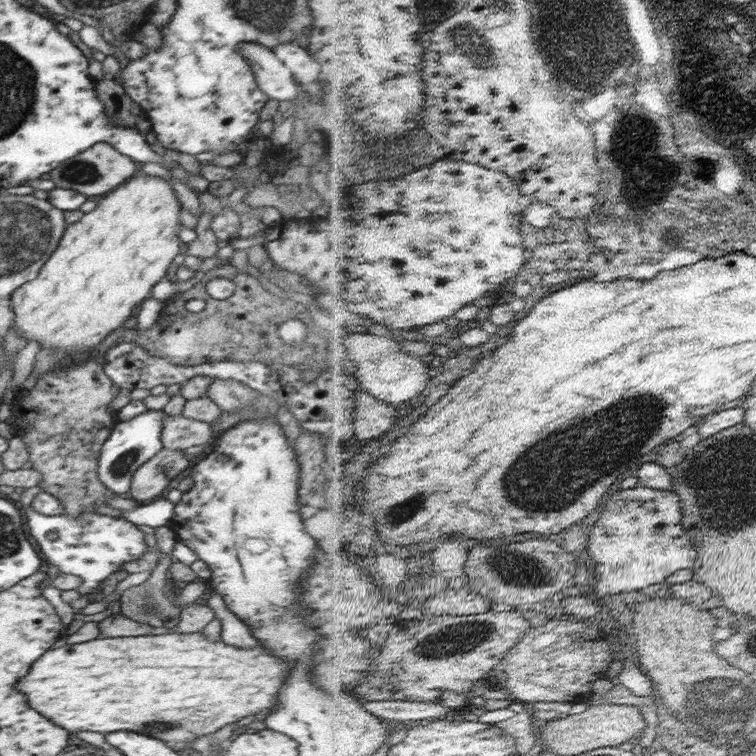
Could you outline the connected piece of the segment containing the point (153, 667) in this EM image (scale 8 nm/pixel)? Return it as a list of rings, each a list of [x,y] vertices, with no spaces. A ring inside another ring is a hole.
[[[162,634],[162,636],[140,636],[140,638],[102,638],[102,640],[92,640],[92,642],[82,642],[82,644],[68,644],[62,648],[54,648],[48,650],[44,654],[44,658],[38,662],[34,662],[34,666],[28,672],[28,678],[20,678],[16,690],[22,691],[22,695],[28,696],[28,704],[30,708],[38,710],[40,714],[44,714],[44,718],[48,718],[50,722],[66,728],[68,733],[84,732],[84,730],[92,730],[92,732],[118,732],[118,730],[132,730],[132,732],[140,732],[140,734],[150,734],[152,738],[162,738],[164,742],[182,742],[182,744],[192,744],[192,740],[196,740],[200,734],[210,734],[220,730],[226,724],[232,724],[236,720],[242,720],[244,716],[252,716],[252,714],[260,714],[264,710],[270,710],[276,706],[276,696],[278,690],[282,688],[282,684],[286,682],[288,676],[288,664],[286,662],[278,662],[268,650],[264,650],[262,646],[254,648],[254,650],[240,650],[240,648],[232,648],[226,646],[222,642],[208,642],[204,638],[204,634]]]

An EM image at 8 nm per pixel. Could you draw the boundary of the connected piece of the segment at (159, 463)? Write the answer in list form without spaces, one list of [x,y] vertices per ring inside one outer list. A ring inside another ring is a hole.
[[[163,448],[156,457],[134,471],[126,496],[141,504],[161,498],[168,484],[190,466],[191,459],[182,450]]]

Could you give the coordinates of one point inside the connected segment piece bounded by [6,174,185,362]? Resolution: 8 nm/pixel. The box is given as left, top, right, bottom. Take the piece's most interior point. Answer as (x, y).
(107, 263)

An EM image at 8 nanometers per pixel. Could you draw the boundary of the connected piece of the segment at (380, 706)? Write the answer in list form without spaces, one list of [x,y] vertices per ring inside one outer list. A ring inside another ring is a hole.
[[[384,700],[365,702],[365,707],[388,720],[437,720],[442,719],[451,708],[432,702],[414,702],[406,700]]]

